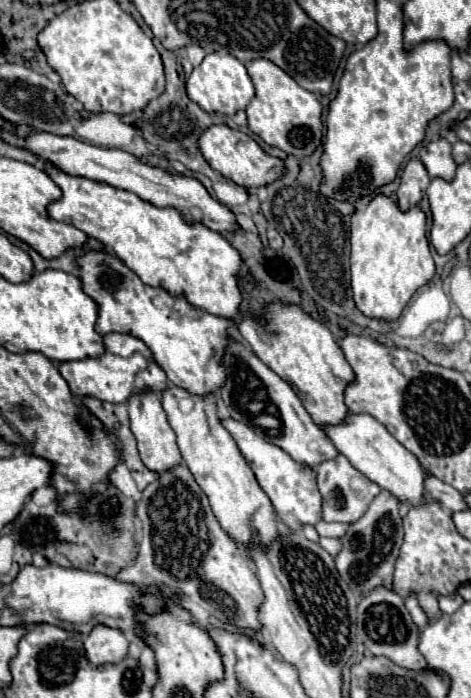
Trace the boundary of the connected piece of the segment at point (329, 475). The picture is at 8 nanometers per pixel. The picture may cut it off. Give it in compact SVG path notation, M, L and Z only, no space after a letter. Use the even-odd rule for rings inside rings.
M341 454L317 466L317 484L323 496L323 520L325 522L349 522L349 524L357 522L367 512L373 498L381 492L377 484L373 484L367 476L357 472L357 468L353 468L349 460L345 460L345 456Z

